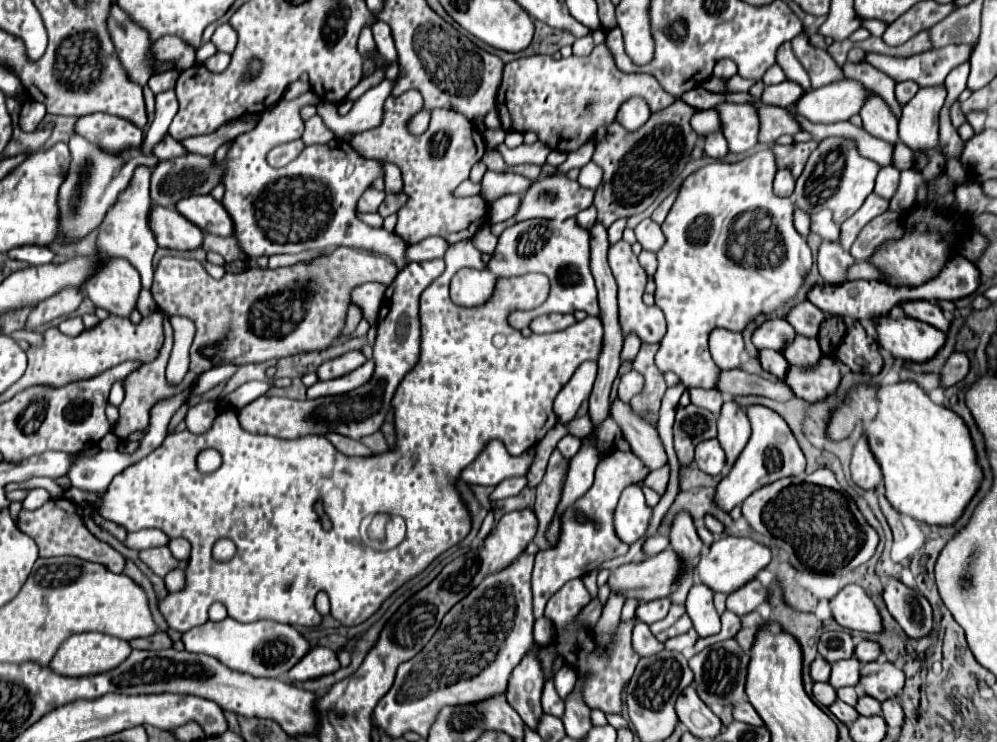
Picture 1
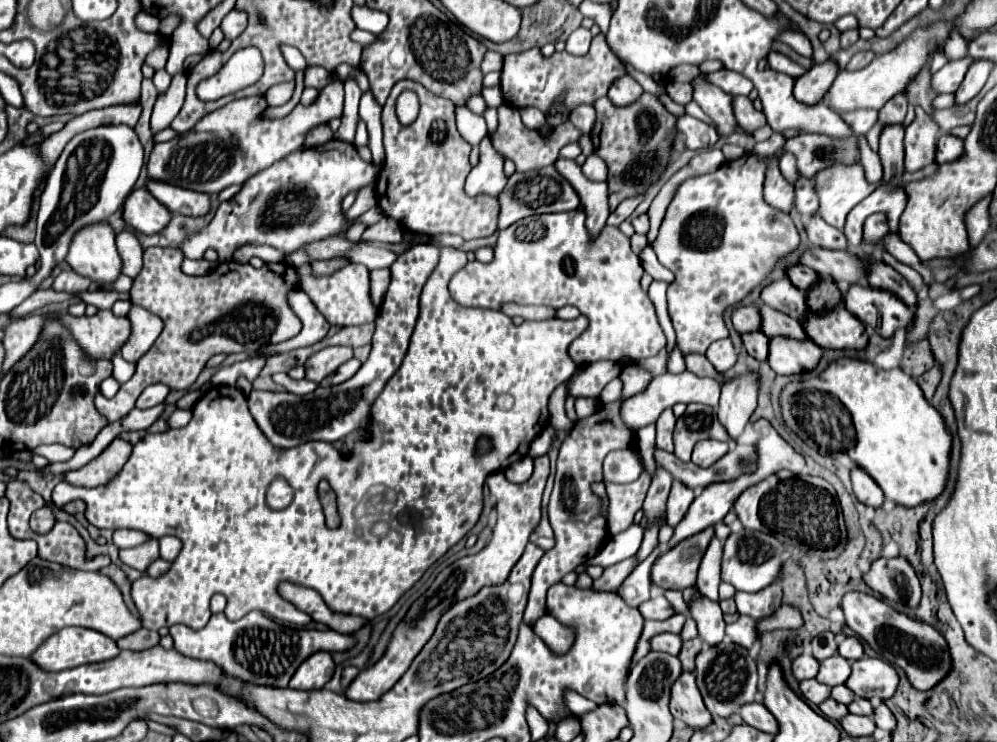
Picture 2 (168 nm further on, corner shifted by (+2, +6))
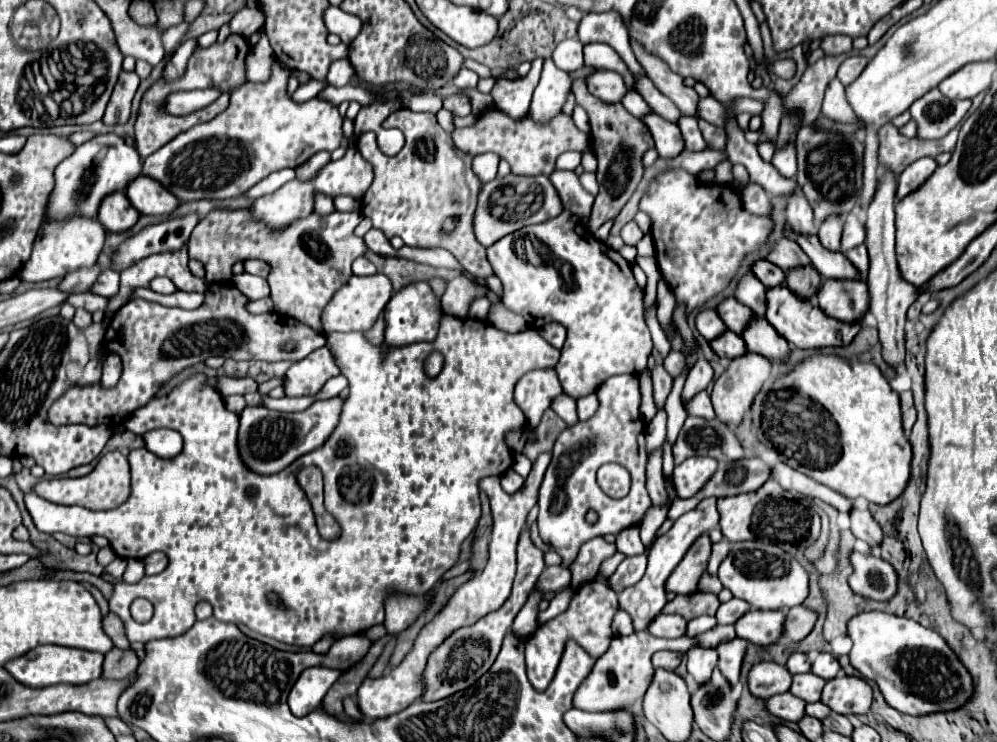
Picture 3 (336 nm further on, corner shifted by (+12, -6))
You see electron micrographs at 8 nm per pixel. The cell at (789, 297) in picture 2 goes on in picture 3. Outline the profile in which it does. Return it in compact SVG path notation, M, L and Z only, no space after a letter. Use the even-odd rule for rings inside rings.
M744 276L738 284L736 298L748 308L752 308L758 316L764 318L766 316L766 292L768 288L756 276Z

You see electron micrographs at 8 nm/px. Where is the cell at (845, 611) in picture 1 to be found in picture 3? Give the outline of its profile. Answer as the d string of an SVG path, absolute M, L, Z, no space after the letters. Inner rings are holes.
M862 612L852 616L846 628L854 642L850 664L866 680L874 680L880 686L892 708L910 716L922 716L960 708L972 696L972 680L966 668L956 660L942 636L918 622L886 612Z

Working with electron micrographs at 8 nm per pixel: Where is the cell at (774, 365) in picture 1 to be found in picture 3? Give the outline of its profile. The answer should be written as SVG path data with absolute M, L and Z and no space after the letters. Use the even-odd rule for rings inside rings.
M730 330L724 336L720 336L718 340L712 340L710 344L720 358L734 360L734 358L746 354L746 344L744 344L742 336L734 336L734 332L730 332Z

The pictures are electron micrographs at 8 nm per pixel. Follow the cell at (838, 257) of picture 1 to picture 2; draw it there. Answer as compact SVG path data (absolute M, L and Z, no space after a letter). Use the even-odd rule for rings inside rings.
M816 212L816 216L808 216L804 220L804 228L806 228L810 242L816 246L834 248L834 250L846 250L848 248L844 232L826 224L818 212Z

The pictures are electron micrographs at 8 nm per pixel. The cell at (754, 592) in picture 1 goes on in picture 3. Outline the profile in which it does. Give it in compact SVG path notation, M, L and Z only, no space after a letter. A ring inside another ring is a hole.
M748 610L734 624L736 636L752 644L768 646L780 638L782 620L784 620L784 612L780 610Z

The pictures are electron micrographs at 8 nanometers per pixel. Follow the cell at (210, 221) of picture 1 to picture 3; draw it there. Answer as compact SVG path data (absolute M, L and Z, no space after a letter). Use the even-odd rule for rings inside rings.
M138 176L138 180L126 190L126 196L140 214L150 216L168 216L180 204L174 194L166 192L166 188L148 176Z

